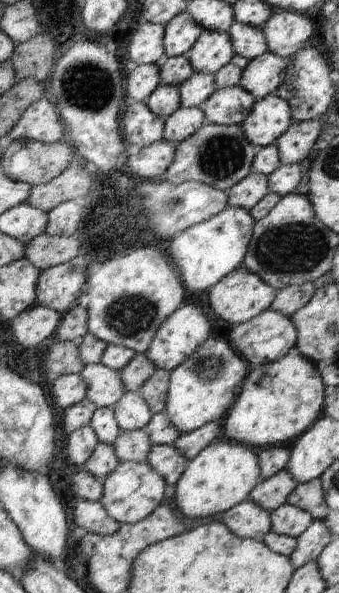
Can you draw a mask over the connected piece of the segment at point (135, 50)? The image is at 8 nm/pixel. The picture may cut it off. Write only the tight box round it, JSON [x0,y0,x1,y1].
[124,23,165,65]

